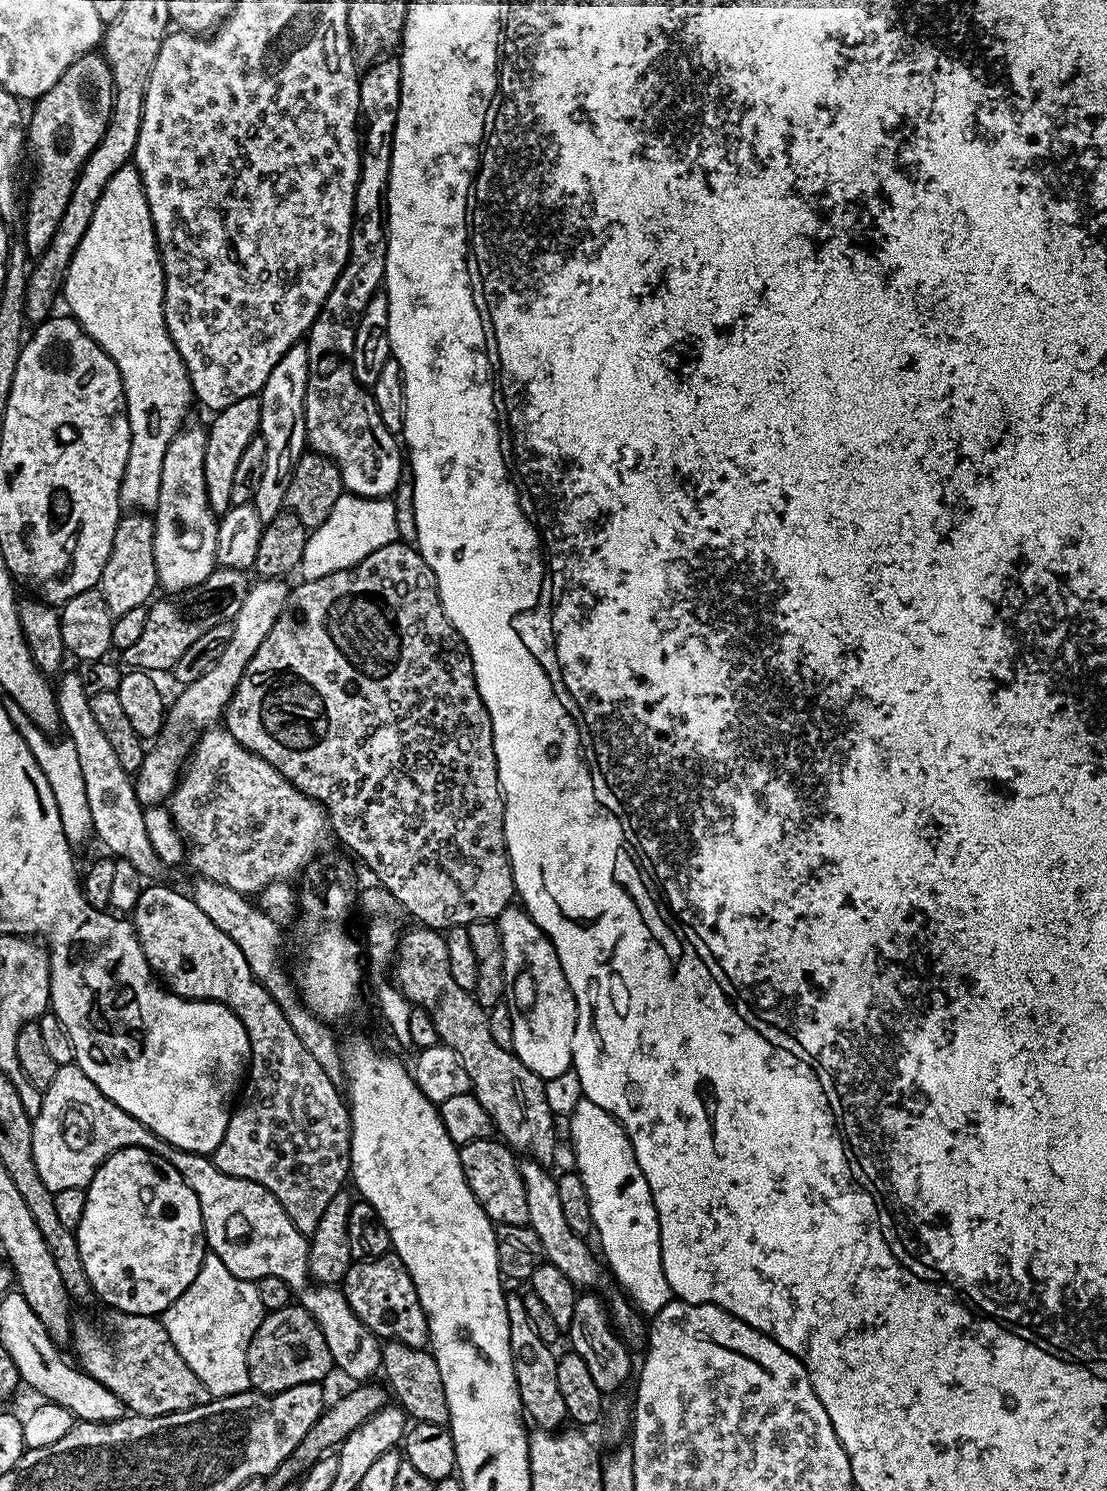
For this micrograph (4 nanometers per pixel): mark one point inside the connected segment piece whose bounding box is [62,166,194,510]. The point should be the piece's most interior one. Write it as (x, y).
(114, 287)

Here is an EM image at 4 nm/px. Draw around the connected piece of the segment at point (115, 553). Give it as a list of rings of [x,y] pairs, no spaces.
[[[124,514],[120,517],[110,558],[106,558],[106,566],[102,570],[98,585],[102,598],[106,598],[106,606],[110,606],[110,614],[114,618],[126,614],[126,610],[145,607],[153,599],[152,591],[157,591],[154,566],[155,530],[156,525],[151,515]]]

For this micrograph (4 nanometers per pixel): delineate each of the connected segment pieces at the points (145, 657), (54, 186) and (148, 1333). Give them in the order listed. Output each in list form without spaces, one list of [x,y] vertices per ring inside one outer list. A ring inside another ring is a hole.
[[[217,567],[216,571],[206,578],[206,582],[198,582],[198,586],[187,588],[185,592],[169,595],[168,600],[157,599],[148,608],[146,626],[134,646],[123,649],[123,663],[129,669],[153,674],[171,673],[172,668],[182,658],[182,653],[193,644],[197,638],[202,638],[206,630],[225,622],[235,621],[238,610],[242,610],[242,602],[250,587],[248,572],[239,572],[233,568]]]
[[[99,51],[87,52],[79,56],[69,68],[31,105],[32,116],[26,120],[26,144],[30,149],[30,156],[40,165],[36,168],[36,177],[32,180],[32,197],[26,200],[26,213],[24,219],[23,243],[29,257],[35,258],[43,254],[44,248],[50,246],[54,238],[54,230],[58,228],[58,222],[62,222],[62,214],[66,210],[66,202],[70,202],[70,194],[74,190],[76,175],[80,173],[80,167],[90,158],[94,146],[106,134],[106,126],[110,122],[112,113],[112,70],[108,61]]]
[[[121,1315],[112,1320],[108,1328],[96,1328],[88,1316],[71,1321],[70,1345],[76,1351],[75,1363],[82,1371],[102,1382],[129,1413],[137,1416],[169,1416],[194,1406],[202,1406],[209,1400],[206,1386],[198,1382],[198,1374],[186,1366],[186,1358],[178,1354],[170,1334],[155,1316]]]

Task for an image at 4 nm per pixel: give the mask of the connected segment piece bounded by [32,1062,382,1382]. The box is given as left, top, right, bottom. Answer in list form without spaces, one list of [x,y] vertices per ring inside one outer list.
[[[76,1063],[62,1064],[57,1067],[54,1074],[54,1082],[43,1089],[40,1097],[40,1109],[32,1121],[32,1133],[34,1134],[34,1166],[38,1168],[38,1178],[52,1192],[66,1190],[67,1188],[87,1189],[90,1181],[94,1178],[96,1169],[104,1163],[107,1156],[112,1156],[123,1148],[145,1148],[147,1152],[155,1152],[164,1160],[168,1160],[182,1174],[184,1181],[194,1190],[198,1198],[198,1206],[202,1210],[202,1222],[204,1223],[204,1238],[211,1255],[222,1258],[226,1262],[226,1270],[243,1280],[253,1282],[262,1278],[282,1278],[286,1286],[292,1288],[293,1293],[298,1294],[298,1303],[318,1322],[318,1330],[322,1330],[322,1338],[326,1338],[326,1346],[330,1346],[330,1358],[335,1371],[349,1376],[352,1382],[368,1382],[372,1376],[381,1371],[380,1349],[382,1341],[375,1336],[365,1324],[360,1321],[358,1314],[350,1310],[350,1302],[346,1302],[343,1291],[336,1286],[311,1286],[308,1274],[308,1241],[309,1237],[301,1234],[290,1222],[286,1210],[261,1184],[255,1184],[253,1180],[243,1180],[237,1176],[222,1174],[211,1162],[207,1155],[198,1152],[187,1152],[181,1148],[175,1148],[167,1144],[162,1138],[155,1136],[150,1129],[142,1126],[138,1118],[126,1114],[122,1106],[110,1102],[94,1082],[79,1068]]]

